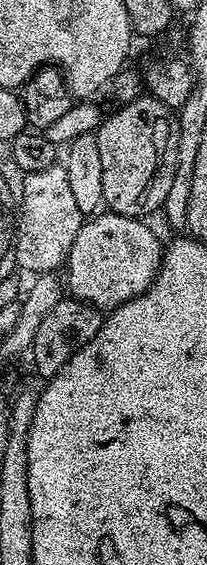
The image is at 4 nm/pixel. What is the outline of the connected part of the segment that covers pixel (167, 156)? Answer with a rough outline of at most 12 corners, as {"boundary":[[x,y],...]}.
{"boundary":[[151,95],[95,132],[102,202],[158,212],[177,170],[180,129]]}

